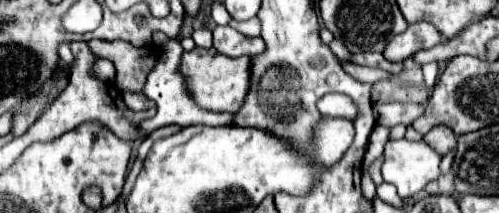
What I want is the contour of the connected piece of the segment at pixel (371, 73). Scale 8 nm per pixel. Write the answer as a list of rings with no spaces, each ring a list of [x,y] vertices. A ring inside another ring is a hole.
[[[340,61],[340,65],[342,65],[342,69],[344,69],[348,75],[352,75],[354,79],[358,79],[358,81],[362,81],[362,83],[376,83],[376,81],[380,81],[380,79],[388,79],[388,77],[390,77],[390,73],[386,73],[386,71],[370,69],[370,67],[358,67],[358,65],[348,63],[348,61]]]

